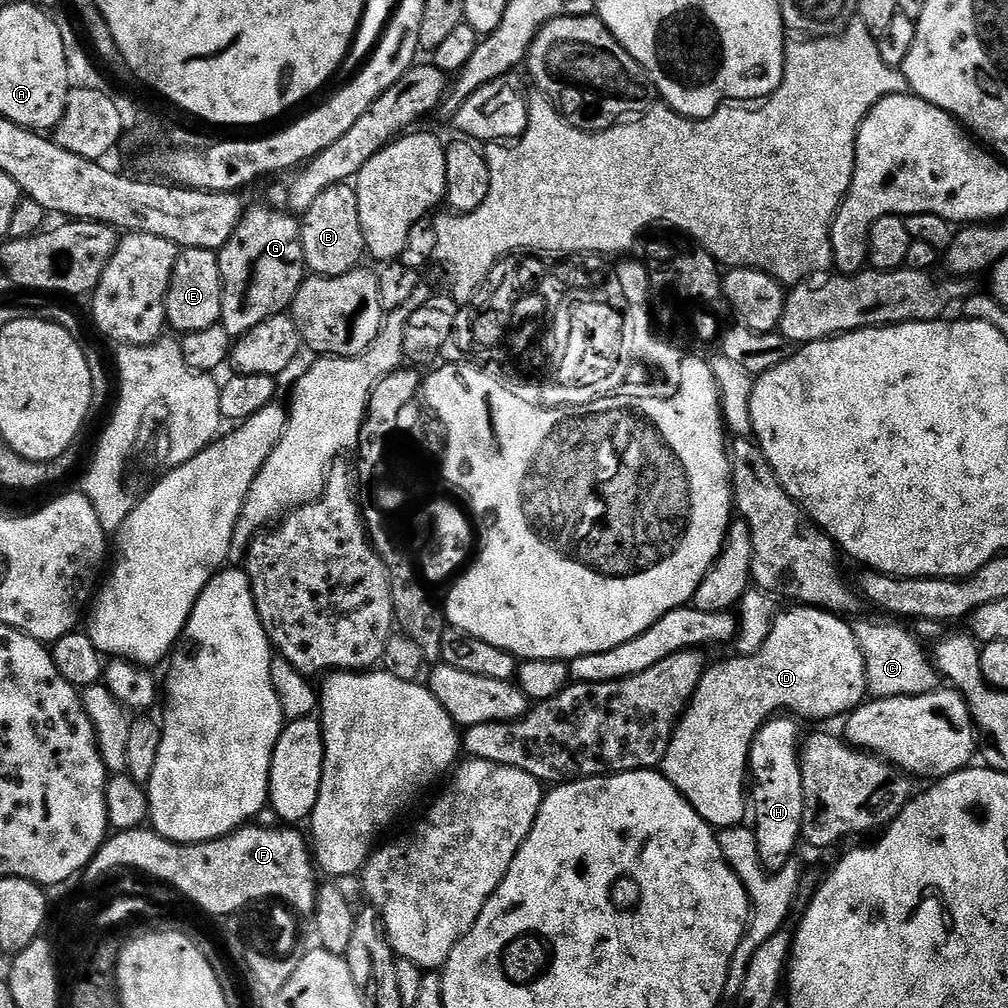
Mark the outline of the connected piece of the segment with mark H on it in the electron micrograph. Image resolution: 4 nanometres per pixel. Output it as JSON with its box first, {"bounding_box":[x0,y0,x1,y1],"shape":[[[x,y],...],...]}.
{"bounding_box":[748,714,804,873],"shape":[[[780,714],[766,720],[758,730],[748,755],[750,773],[750,824],[756,833],[758,858],[769,873],[781,872],[793,863],[796,847],[802,844],[804,795],[798,749],[802,735],[795,719]]]}

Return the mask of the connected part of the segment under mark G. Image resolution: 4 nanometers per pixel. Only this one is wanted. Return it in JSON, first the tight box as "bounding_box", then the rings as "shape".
{"bounding_box":[218,207,306,338],"shape":[[[249,207],[218,252],[224,291],[219,323],[234,338],[254,330],[266,318],[287,313],[306,279],[300,220],[275,207],[263,207]]]}

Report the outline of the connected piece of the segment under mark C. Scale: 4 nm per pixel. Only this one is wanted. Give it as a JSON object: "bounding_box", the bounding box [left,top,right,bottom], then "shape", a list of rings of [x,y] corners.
{"bounding_box":[853,620,940,699],"shape":[[[868,620],[855,621],[853,628],[859,648],[866,662],[867,693],[873,699],[896,696],[917,696],[936,690],[940,682],[939,672],[928,660],[920,646],[921,641],[908,629],[900,626],[876,624]]]}

